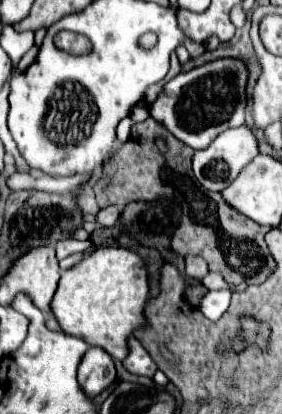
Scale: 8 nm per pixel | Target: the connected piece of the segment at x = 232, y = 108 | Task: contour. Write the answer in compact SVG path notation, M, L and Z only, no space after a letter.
M214 59L186 73L178 73L164 85L164 97L158 95L150 115L160 121L176 139L192 149L208 147L222 131L244 125L246 115L248 67L242 59Z

